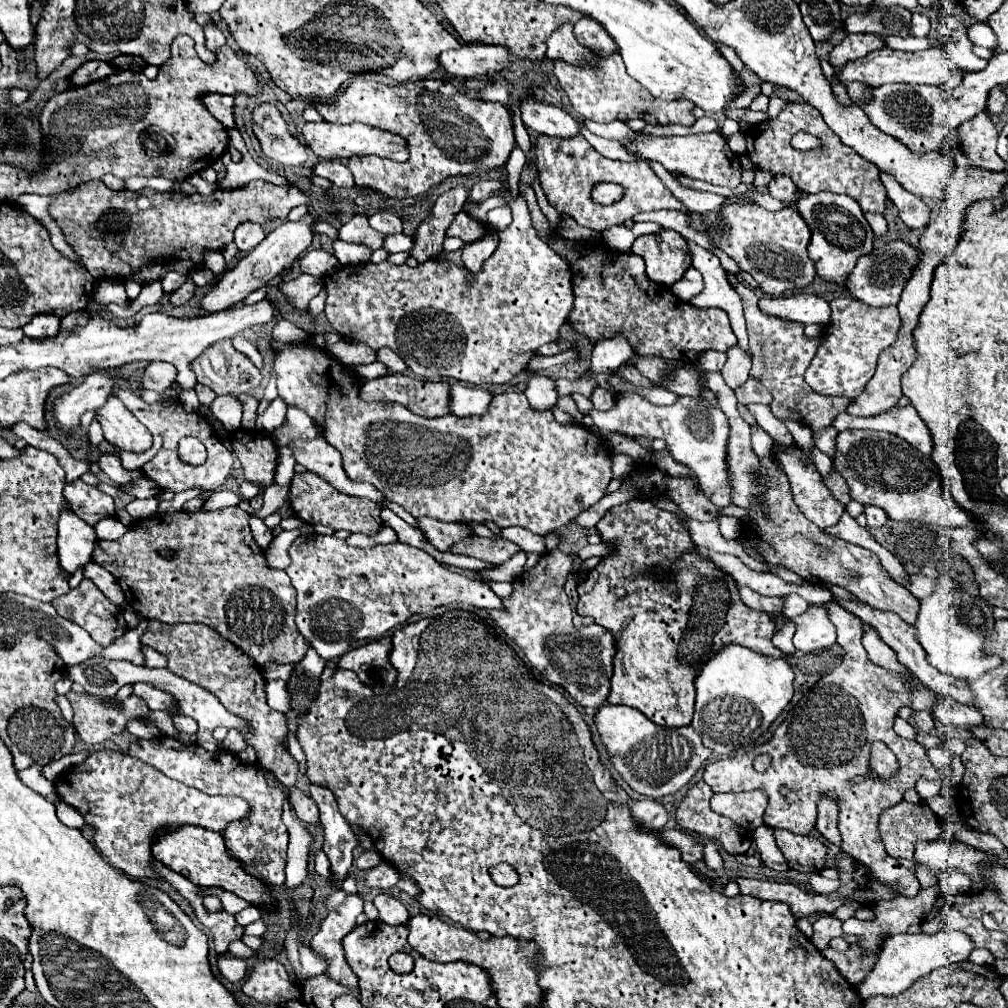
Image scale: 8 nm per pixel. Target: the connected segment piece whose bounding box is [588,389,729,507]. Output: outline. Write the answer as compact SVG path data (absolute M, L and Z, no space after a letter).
M625 389L615 395L615 405L609 411L592 409L589 413L601 435L621 433L629 439L665 439L671 455L685 463L697 477L709 499L717 507L729 505L729 475L725 465L725 449L729 437L729 423L723 411L701 397L679 397L673 405L655 405L645 395Z

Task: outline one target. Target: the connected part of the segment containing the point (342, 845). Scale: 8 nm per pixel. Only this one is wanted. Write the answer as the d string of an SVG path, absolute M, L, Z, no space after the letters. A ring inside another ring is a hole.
M311 785L309 793L321 811L321 825L325 833L323 851L330 862L333 887L341 889L341 883L347 877L349 867L353 863L353 849L359 847L361 843L357 841L349 823L339 815L333 793L329 793L325 787L319 785Z

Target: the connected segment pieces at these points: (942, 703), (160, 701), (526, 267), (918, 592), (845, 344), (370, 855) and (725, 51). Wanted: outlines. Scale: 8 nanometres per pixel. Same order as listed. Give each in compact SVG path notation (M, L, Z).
M937 697L937 703L933 707L933 715L943 723L943 725L953 725L959 729L971 729L975 725L983 723L983 717L979 715L979 711L965 707L961 703L957 703L955 699L949 697Z
M135 683L133 685L133 693L136 696L145 699L145 703L149 705L151 711L177 711L177 699L173 699L173 695L153 687L153 685L147 685L147 683Z
M519 195L509 201L509 207L513 211L513 223L499 233L495 253L475 275L463 265L439 259L419 263L417 267L405 263L393 265L389 261L379 265L347 265L327 275L325 313L331 327L347 341L365 343L375 351L389 347L419 377L453 377L471 385L509 383L517 373L527 369L527 363L541 345L557 341L561 327L573 311L575 299L571 269L537 237L525 199Z
M909 575L909 585L907 585L907 589L909 589L917 599L923 599L923 597L927 597L927 595L933 593L935 583L933 583L933 579L923 577L923 575Z
M849 295L837 297L831 303L831 321L817 345L815 359L805 371L807 385L819 395L839 395L855 399L873 377L877 357L887 349L899 331L901 319L897 307L869 307Z
M363 851L355 863L357 863L359 869L365 871L365 869L371 869L371 867L379 865L381 863L381 857L375 851Z
M717 43L717 47L719 47L719 51L721 51L721 55L737 69L737 71L741 71L743 69L743 63L741 63L741 59L739 59L739 55L735 53L735 49L733 47L729 47L729 45L723 45L723 43Z

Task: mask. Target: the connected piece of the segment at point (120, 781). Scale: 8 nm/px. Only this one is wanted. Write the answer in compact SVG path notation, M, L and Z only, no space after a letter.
M91 751L89 757L63 771L55 779L55 791L61 801L75 807L87 825L95 829L93 845L117 869L133 879L165 881L151 867L151 845L157 833L175 831L185 825L197 825L207 831L223 833L235 819L249 817L249 803L241 797L211 797L193 787L177 783L149 763L133 759L123 751Z

